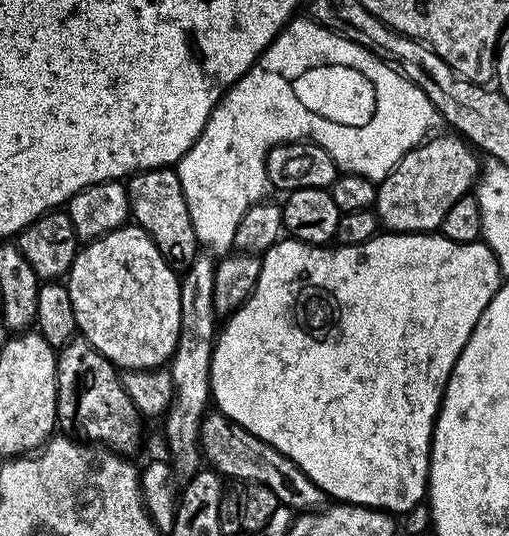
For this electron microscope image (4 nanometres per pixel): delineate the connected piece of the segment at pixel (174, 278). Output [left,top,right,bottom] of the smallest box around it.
[64,224,182,371]

